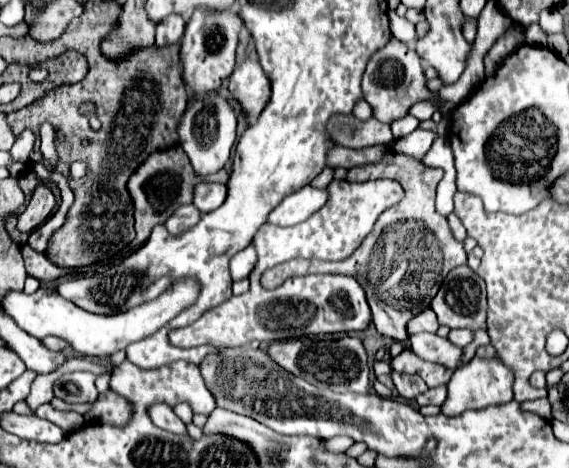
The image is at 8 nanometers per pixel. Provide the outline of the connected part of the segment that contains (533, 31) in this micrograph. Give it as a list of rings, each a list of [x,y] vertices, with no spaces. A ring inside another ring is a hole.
[[[531,23],[531,25],[525,29],[525,37],[527,37],[527,43],[529,43],[529,45],[539,45],[539,47],[545,47],[545,45],[547,45],[547,35],[545,35],[545,31],[539,27],[539,23]]]

